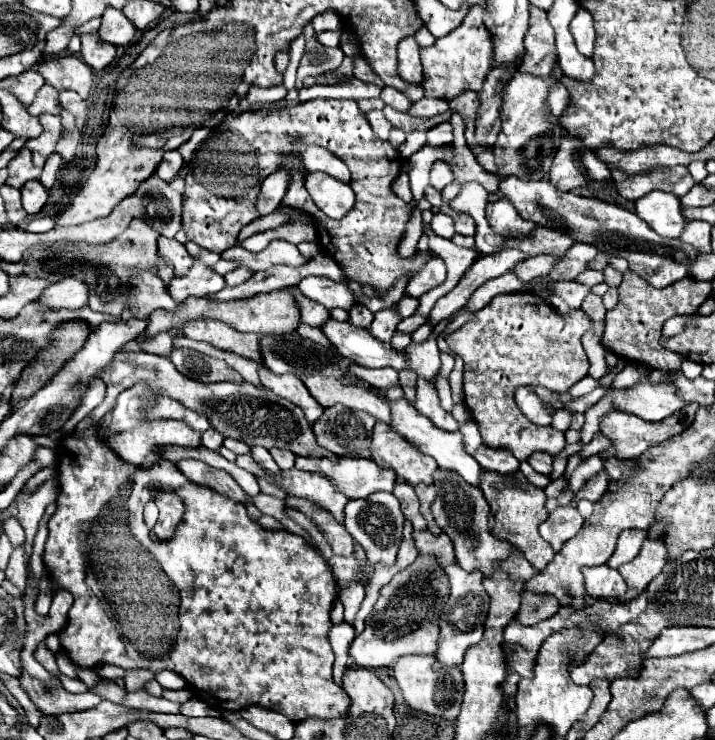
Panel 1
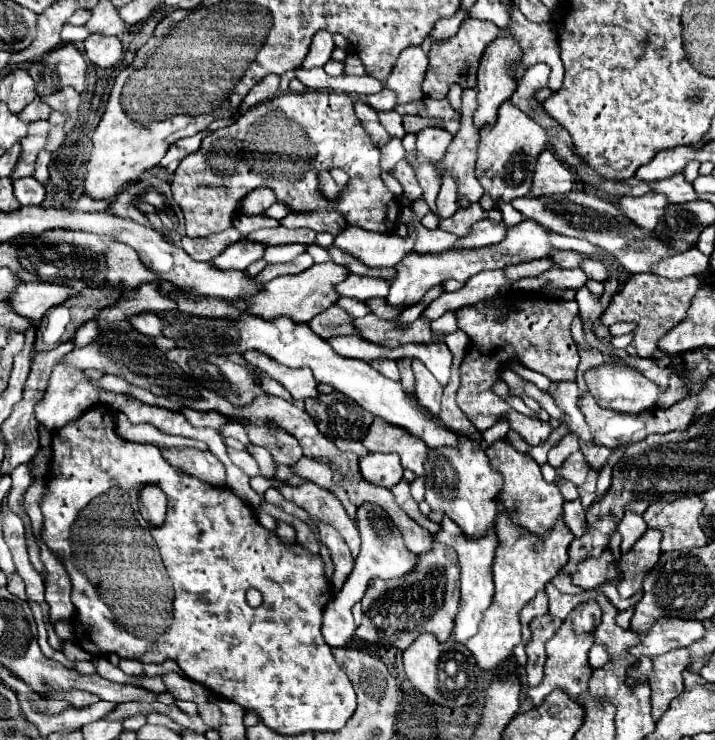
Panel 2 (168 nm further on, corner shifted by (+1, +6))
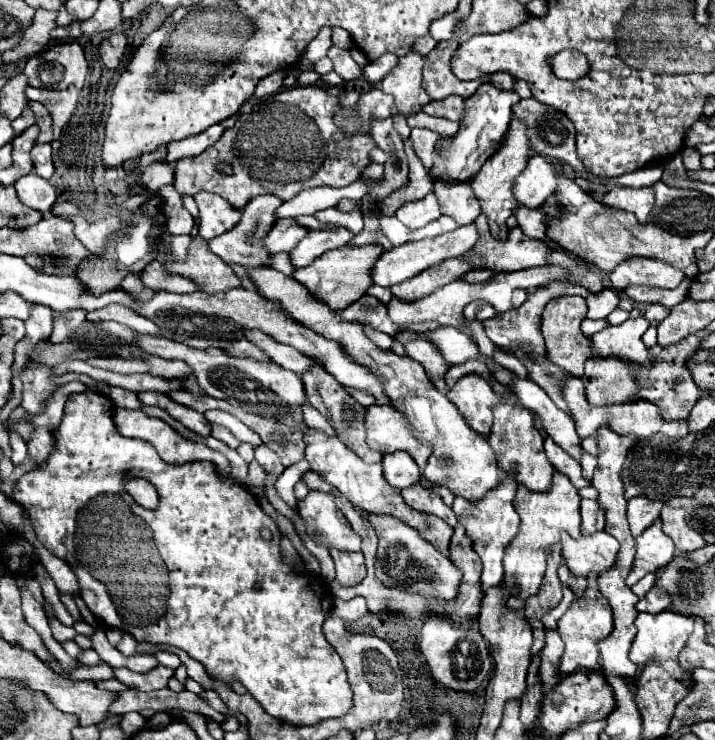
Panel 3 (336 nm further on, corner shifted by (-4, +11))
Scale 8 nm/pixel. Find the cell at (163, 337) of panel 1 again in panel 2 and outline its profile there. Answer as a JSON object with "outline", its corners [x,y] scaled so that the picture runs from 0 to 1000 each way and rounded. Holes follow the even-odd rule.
{"outline":[[[200,423],[200,426],[186,428],[186,431],[183,431],[183,439],[186,439],[194,450],[200,450],[200,453],[206,453],[206,455],[225,455],[225,453],[228,453],[228,450],[225,450],[228,436],[225,436],[225,431],[222,431],[220,426],[214,426],[214,423]]]}

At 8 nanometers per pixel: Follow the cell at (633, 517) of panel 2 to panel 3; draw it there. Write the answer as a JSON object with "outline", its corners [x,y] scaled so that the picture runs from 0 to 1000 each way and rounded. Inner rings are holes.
{"outline":[[[890,670],[878,676],[878,705],[884,724],[898,722],[920,697],[926,689],[929,678],[923,676],[906,676],[901,670]]]}

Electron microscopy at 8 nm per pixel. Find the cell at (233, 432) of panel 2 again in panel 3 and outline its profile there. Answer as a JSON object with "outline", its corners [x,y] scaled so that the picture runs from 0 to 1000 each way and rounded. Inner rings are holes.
{"outline":[[[369,600],[364,603],[364,608],[358,608],[358,624],[369,632],[372,641],[380,641],[383,646],[389,646],[397,638],[397,630],[394,630],[392,619]]]}

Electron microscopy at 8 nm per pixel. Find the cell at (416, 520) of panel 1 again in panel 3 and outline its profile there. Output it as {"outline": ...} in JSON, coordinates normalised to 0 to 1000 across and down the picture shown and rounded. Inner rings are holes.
{"outline":[[[582,654],[582,657],[573,657],[573,659],[565,659],[562,665],[562,673],[565,678],[585,689],[585,692],[599,692],[599,695],[610,695],[615,697],[618,703],[624,703],[629,711],[638,711],[638,697],[632,692],[629,684],[624,684],[615,673],[615,668],[604,665],[604,662],[596,662],[593,657]]]}

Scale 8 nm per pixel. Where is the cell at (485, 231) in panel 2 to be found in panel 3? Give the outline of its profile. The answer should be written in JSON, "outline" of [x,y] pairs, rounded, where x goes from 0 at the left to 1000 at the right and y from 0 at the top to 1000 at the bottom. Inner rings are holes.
{"outline":[[[655,303],[655,305],[643,305],[635,314],[624,314],[624,316],[610,319],[610,322],[593,322],[587,327],[562,330],[557,335],[548,335],[548,338],[537,341],[531,346],[531,351],[526,354],[526,359],[520,365],[523,384],[531,384],[531,386],[559,384],[559,381],[571,378],[573,373],[582,373],[585,368],[590,368],[590,365],[596,365],[596,362],[618,354],[618,351],[646,346],[649,341],[655,341],[666,330],[666,324],[669,324],[669,308],[666,308],[666,303]]]}

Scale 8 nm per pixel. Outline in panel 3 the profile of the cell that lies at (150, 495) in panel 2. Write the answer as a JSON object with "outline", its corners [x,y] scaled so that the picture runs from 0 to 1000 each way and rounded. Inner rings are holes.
{"outline":[[[179,646],[176,654],[173,654],[173,662],[187,673],[190,681],[207,686],[207,689],[215,689],[221,684],[221,668],[218,668],[218,659],[207,651],[207,649],[199,649],[199,646]]]}

